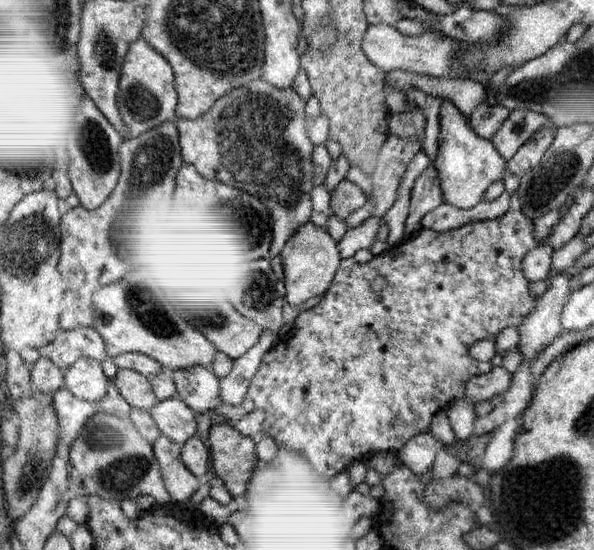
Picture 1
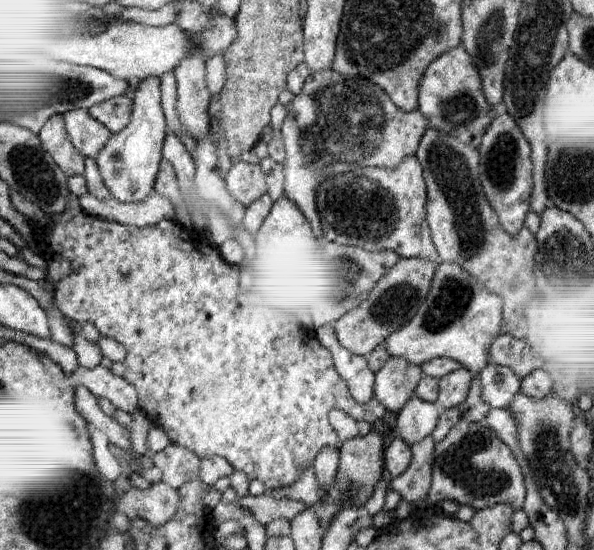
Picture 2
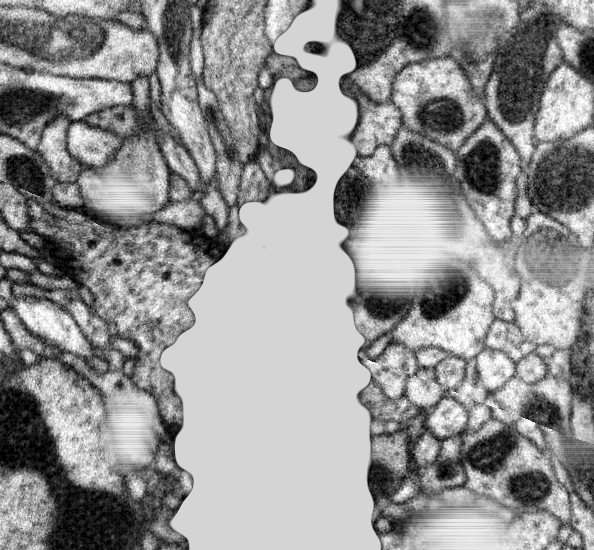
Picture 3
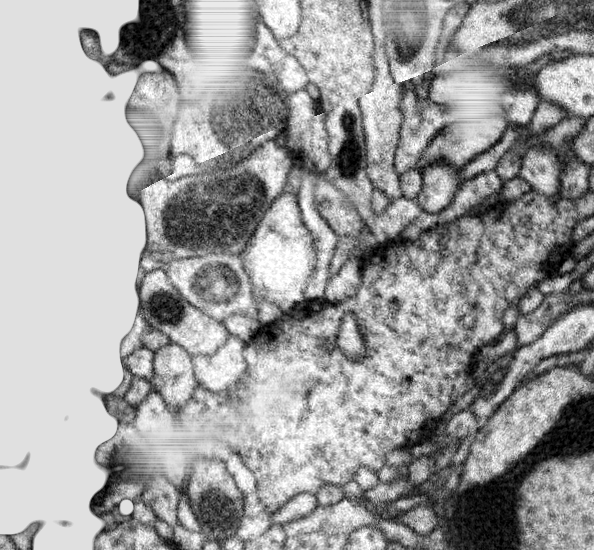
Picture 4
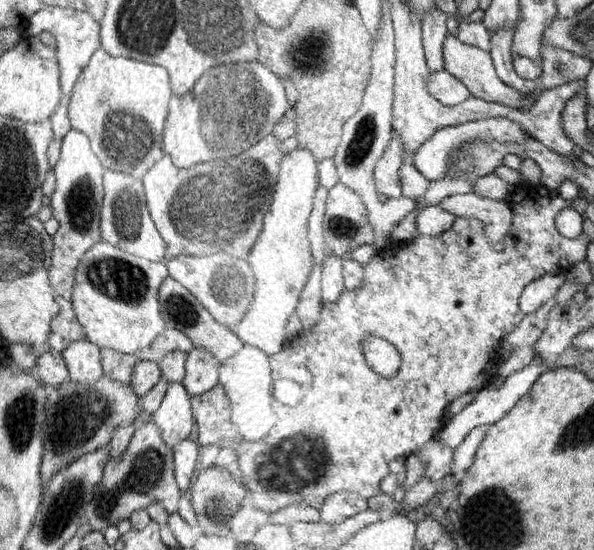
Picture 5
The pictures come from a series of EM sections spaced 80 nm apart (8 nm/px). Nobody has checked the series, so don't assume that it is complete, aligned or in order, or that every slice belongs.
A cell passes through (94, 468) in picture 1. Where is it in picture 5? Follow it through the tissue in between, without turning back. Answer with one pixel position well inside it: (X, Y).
(144, 473)

